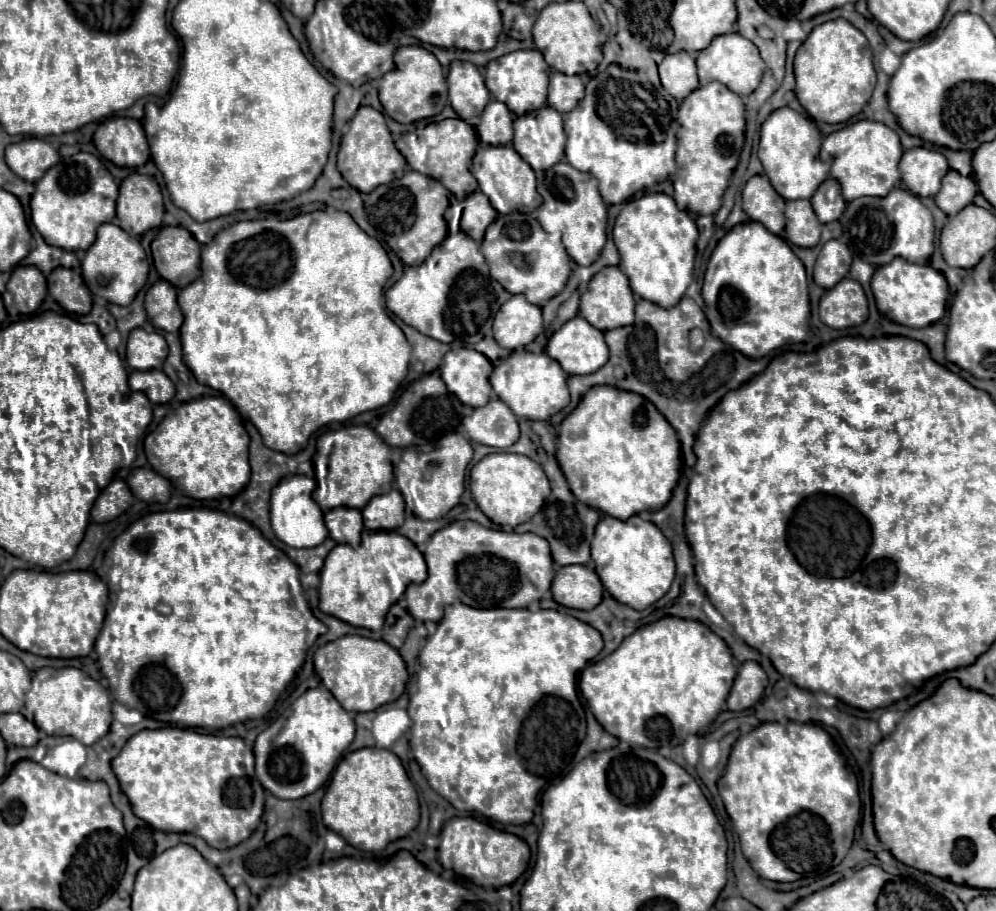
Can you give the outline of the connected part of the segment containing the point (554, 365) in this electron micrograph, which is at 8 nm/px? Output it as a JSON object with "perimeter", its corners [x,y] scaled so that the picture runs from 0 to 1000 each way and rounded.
{"perimeter":[[[513,387],[507,396],[497,401],[493,423],[499,436],[507,440],[519,458],[527,458],[533,462],[551,460],[555,453],[561,453],[565,447],[571,445],[569,412],[557,394],[549,392],[549,387]]]}

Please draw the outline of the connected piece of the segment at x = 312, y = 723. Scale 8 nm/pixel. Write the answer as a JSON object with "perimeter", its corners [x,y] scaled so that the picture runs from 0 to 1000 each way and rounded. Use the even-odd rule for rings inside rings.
{"perimeter":[[[310,756],[256,811],[256,853],[280,877],[302,877],[316,870],[332,851],[356,811],[356,791],[330,756]]]}

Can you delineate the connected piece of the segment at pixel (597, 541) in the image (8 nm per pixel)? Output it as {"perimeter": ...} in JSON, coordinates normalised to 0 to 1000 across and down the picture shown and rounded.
{"perimeter":[[[636,565],[630,572],[605,568],[593,594],[593,611],[597,627],[613,655],[642,671],[664,658],[672,649],[678,633],[674,596],[654,572],[646,572],[642,565]]]}

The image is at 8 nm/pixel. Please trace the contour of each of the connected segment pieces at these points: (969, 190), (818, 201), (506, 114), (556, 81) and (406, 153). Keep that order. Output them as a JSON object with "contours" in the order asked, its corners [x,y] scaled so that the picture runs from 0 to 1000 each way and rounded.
{"contours":[[[[953,188],[951,194],[947,194],[945,210],[939,214],[939,223],[943,225],[945,232],[957,238],[967,227],[971,227],[979,214],[981,201],[975,194],[965,194],[961,188]]],[[[838,196],[826,199],[822,203],[822,207],[818,210],[818,214],[814,216],[814,225],[824,245],[834,245],[834,243],[842,240],[848,229],[848,218],[844,216],[842,199],[838,199]]],[[[493,111],[483,124],[483,135],[479,137],[481,153],[489,159],[509,159],[515,150],[515,126],[503,111]]],[[[561,78],[553,80],[551,117],[555,117],[557,122],[571,124],[585,109],[585,102],[587,102],[585,89],[579,82],[571,85],[571,82],[565,82]]],[[[445,131],[431,135],[417,145],[408,146],[397,156],[399,164],[407,172],[414,187],[421,188],[429,194],[443,199],[459,218],[467,218],[479,210],[479,199],[473,194],[471,181],[479,164],[479,146],[465,131]]]]}

